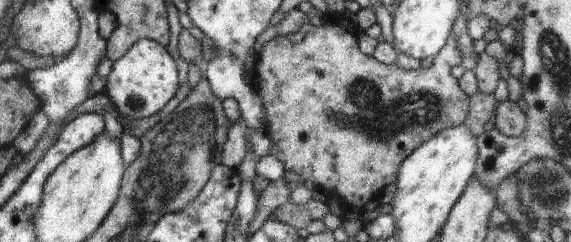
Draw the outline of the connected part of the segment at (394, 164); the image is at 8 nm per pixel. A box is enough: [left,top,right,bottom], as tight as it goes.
[250,16,470,209]

